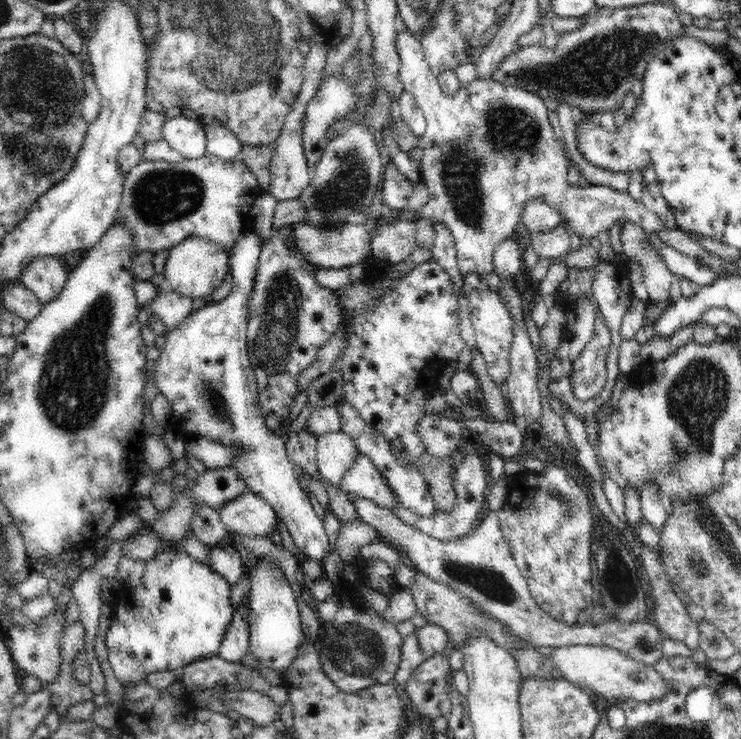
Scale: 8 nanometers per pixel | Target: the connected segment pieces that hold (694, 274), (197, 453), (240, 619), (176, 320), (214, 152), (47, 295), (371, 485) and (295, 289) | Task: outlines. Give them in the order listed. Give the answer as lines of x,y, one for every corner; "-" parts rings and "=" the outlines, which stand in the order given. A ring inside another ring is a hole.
652,233
649,237
649,246
652,246
664,259
666,267
670,269
674,276
682,276
695,282
700,287
712,284
719,279
718,273
712,267
708,267
706,263
698,262
696,258
689,258
673,250
670,246
664,244
664,241
660,241
660,237
656,233
=
202,437
186,439
185,450
188,456
202,461
207,467
206,470
230,466
239,454
236,446
225,446
=
249,591
246,593
246,597
248,597
248,606
235,608
232,622
228,625
218,650
218,658
227,662
241,663
242,658
250,651
=
160,288
157,292
159,293
156,295
156,300
152,300
147,311
158,316
168,332
184,322
186,316
190,316
197,307
195,300
189,296
182,296
172,289
164,291
=
226,124
208,125
204,129
207,140
206,155
218,156
225,161
238,157
243,144
=
54,256
34,258
22,270
21,283
31,290
43,304
55,300
62,292
70,271
70,264
=
359,455
352,466
344,472
340,488
359,497
373,500
380,507
394,510
398,499
380,469
374,466
368,456
=
284,226
263,244
248,302
247,349
256,375
260,410
272,431
289,419
298,393
298,376
316,360
322,345
343,320
338,291
316,282
316,265
293,250
293,237
293,226

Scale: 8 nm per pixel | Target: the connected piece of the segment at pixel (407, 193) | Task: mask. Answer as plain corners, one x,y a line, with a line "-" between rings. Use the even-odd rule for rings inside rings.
393,160
383,174
381,194
391,210
406,212
408,200
413,194
415,181
408,179

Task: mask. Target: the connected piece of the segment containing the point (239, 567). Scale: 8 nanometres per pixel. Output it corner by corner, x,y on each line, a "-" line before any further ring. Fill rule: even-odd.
236,544
222,548
214,547
210,549
210,554
208,554
208,565
220,573
228,581
228,585
236,585
238,578
243,577
246,569
244,554
245,552

